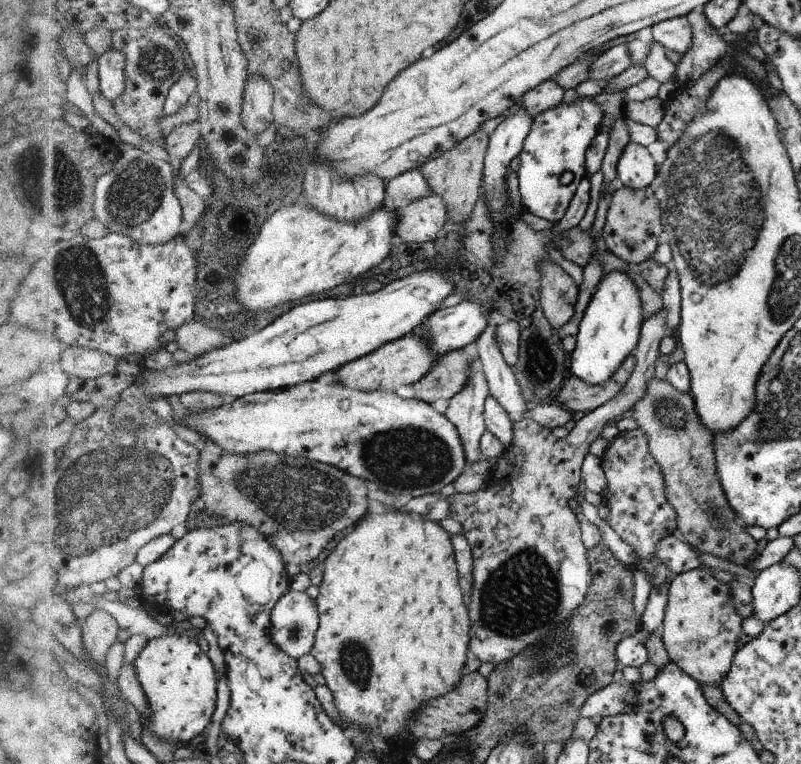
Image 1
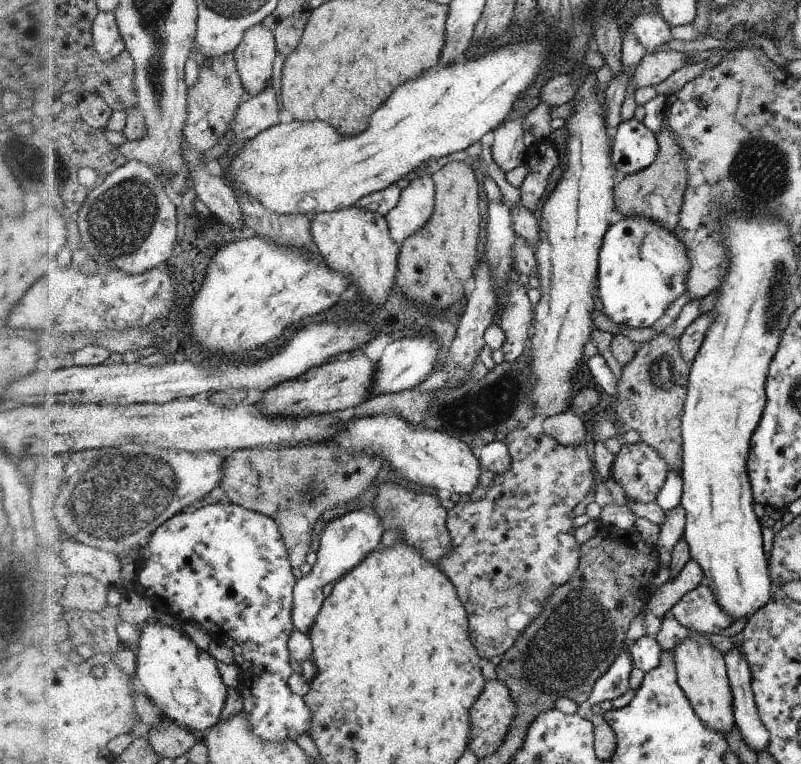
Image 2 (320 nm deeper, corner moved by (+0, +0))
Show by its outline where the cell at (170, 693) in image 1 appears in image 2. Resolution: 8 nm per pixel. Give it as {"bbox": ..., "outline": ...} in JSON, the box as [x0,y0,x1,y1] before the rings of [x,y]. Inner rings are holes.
{"bbox":[136,622,229,732],"outline":[[[150,622],[143,627],[136,652],[136,676],[164,715],[183,727],[204,732],[215,727],[222,718],[229,697],[218,660],[199,644],[184,629]]]}

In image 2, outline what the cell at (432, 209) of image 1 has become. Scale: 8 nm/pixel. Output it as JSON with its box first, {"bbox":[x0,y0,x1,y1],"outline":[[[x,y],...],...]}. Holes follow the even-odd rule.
{"bbox":[385,175,435,250],"outline":[[[431,175],[417,176],[401,190],[398,204],[385,214],[390,237],[402,250],[404,241],[428,224],[435,208],[435,183]]]}

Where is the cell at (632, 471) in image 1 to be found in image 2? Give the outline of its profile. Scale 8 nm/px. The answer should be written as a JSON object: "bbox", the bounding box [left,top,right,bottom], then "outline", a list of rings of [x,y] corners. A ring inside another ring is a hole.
{"bbox":[611,442,670,501],"outline":[[[644,442],[623,444],[615,456],[611,477],[624,489],[628,499],[654,501],[670,466],[652,445]]]}

